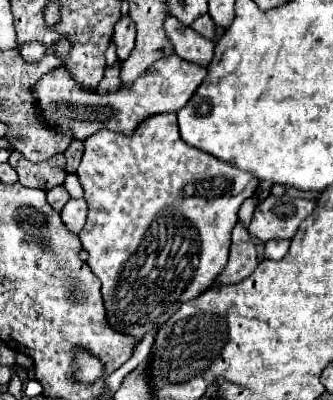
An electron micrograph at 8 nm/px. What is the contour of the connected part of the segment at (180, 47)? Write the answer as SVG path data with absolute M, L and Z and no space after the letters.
M168 17L164 21L164 31L174 47L174 53L186 61L208 65L214 55L214 43L196 33L194 29L182 25L176 17Z

